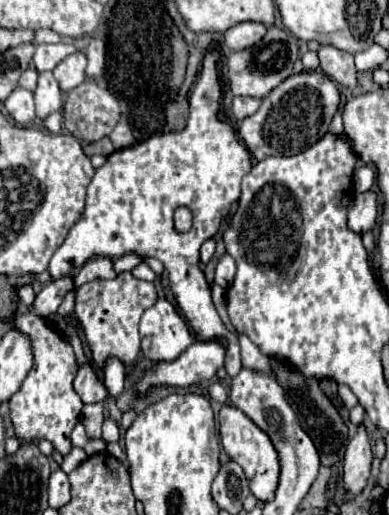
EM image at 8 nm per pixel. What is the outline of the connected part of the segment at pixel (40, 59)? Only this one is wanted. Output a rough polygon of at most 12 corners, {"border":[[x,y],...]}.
{"border":[[72,43],[36,45],[34,67],[52,71],[76,53]]}

